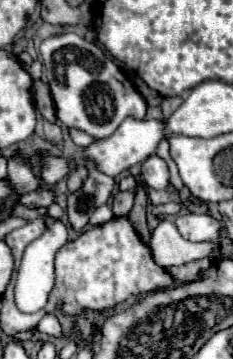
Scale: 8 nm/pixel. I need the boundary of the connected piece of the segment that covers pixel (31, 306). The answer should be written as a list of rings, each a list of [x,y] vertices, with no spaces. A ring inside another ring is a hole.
[[[48,220],[48,226],[44,230],[44,234],[40,238],[36,238],[32,244],[28,244],[20,268],[18,268],[18,276],[16,276],[16,306],[22,312],[38,312],[46,306],[50,290],[54,286],[54,254],[66,244],[68,240],[68,230],[60,220]]]

